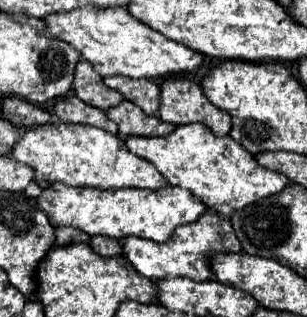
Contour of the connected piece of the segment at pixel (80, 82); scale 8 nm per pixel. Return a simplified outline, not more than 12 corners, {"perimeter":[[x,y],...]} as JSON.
{"perimeter":[[91,63],[75,67],[73,91],[83,103],[103,111],[123,101],[105,87]]}

